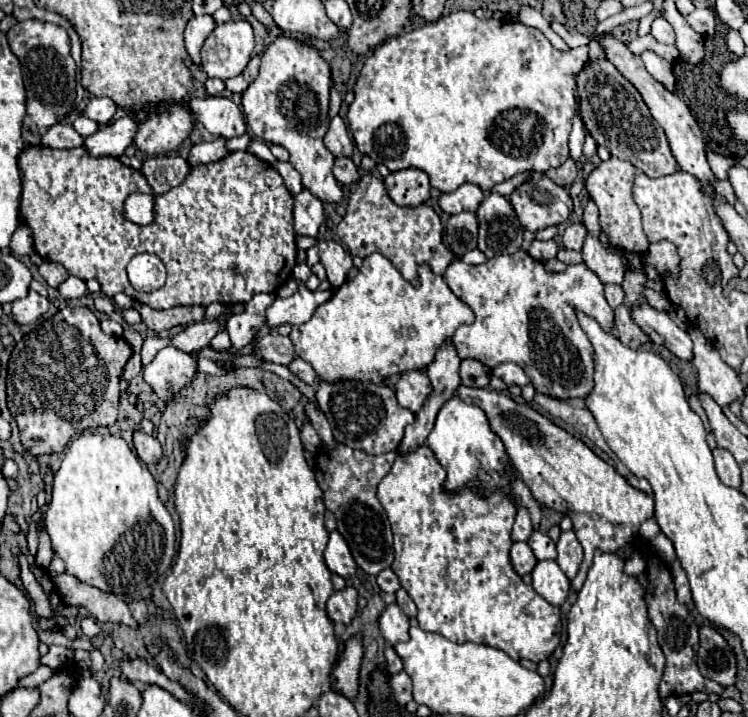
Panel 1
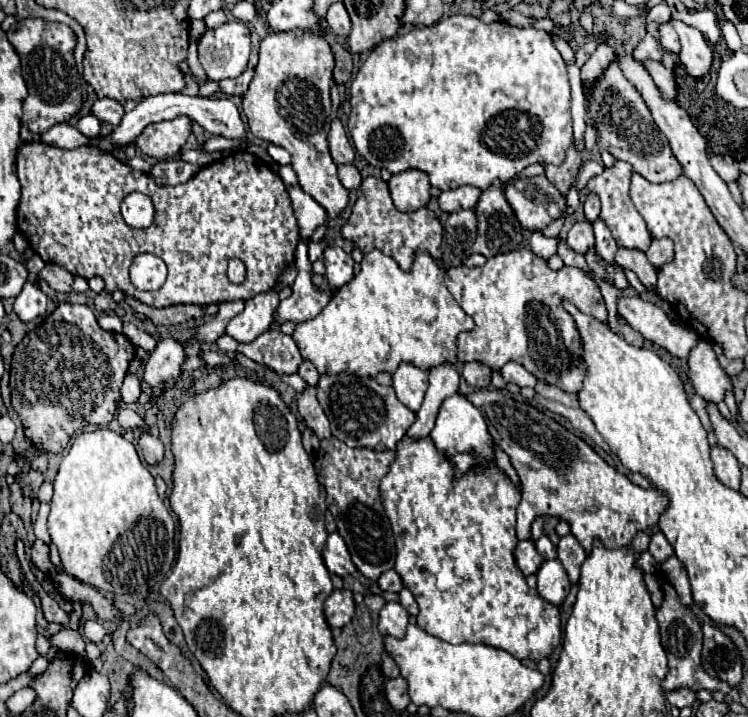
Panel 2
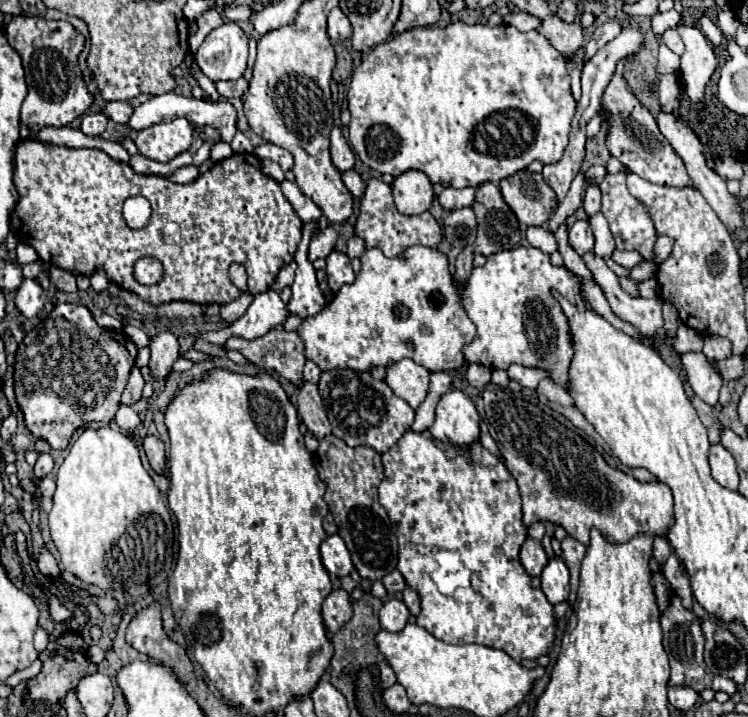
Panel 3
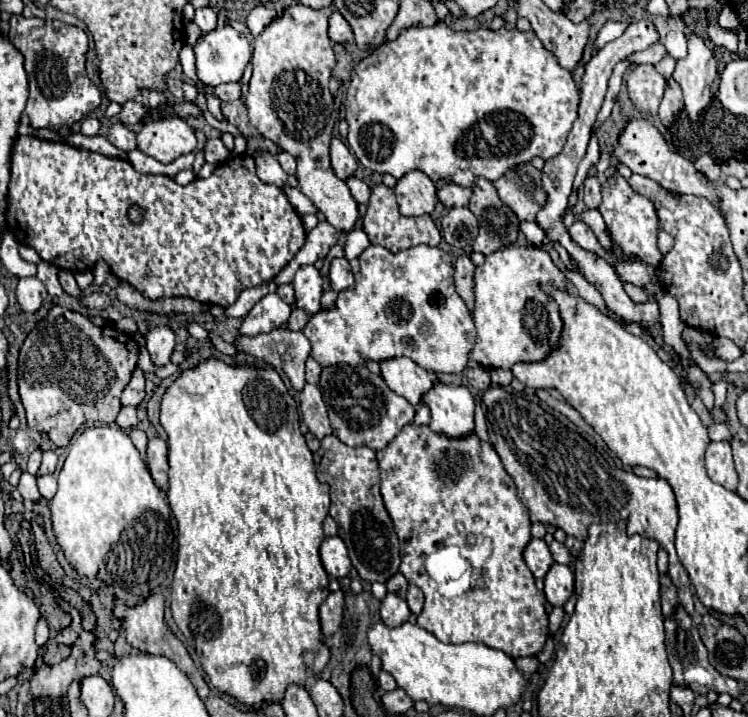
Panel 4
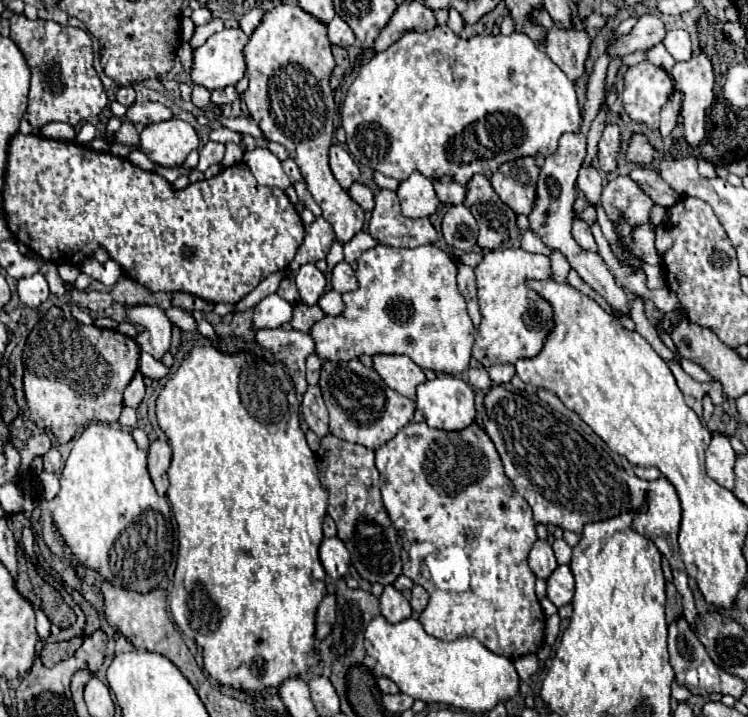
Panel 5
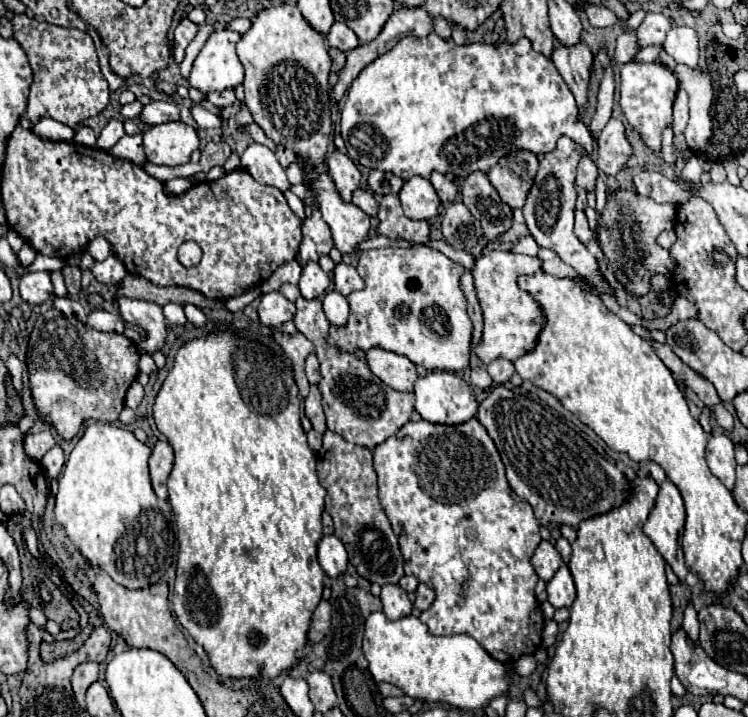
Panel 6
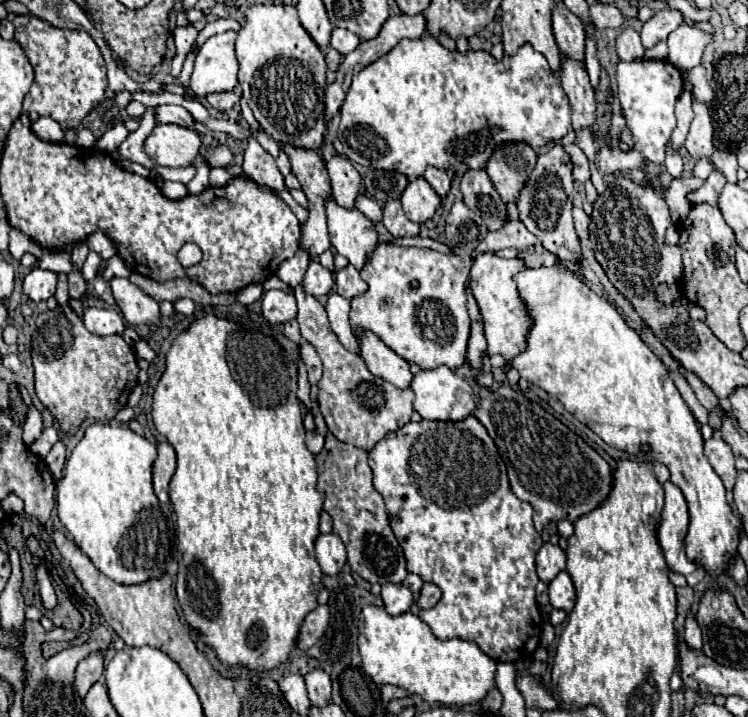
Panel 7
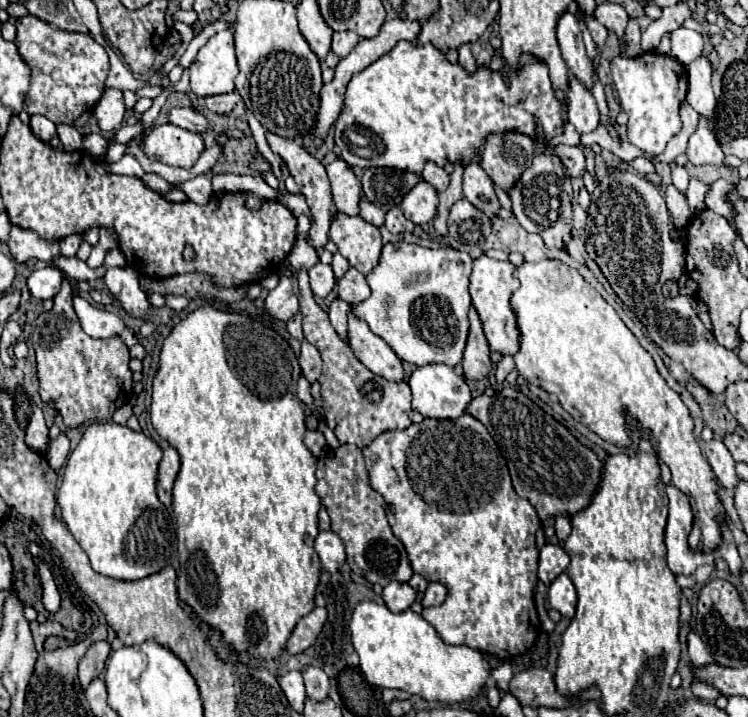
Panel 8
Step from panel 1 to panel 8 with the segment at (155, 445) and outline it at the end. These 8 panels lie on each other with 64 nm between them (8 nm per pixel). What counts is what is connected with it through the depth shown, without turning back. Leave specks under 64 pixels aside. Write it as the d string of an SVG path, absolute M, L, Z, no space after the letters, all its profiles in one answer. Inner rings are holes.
M172 446L164 448L164 456L158 464L158 484L156 484L156 494L164 506L172 504L172 486L174 486L178 470L180 470L178 452Z

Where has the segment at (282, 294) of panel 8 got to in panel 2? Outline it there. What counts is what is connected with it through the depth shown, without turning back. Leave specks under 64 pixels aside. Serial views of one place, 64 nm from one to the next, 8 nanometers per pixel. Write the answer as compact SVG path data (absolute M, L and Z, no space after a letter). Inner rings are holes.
M268 290L268 292L256 294L254 298L246 300L244 312L236 314L228 322L226 334L242 344L256 340L262 332L266 332L272 326L272 322L274 322L272 314L274 314L278 302L280 300L278 300L276 290Z

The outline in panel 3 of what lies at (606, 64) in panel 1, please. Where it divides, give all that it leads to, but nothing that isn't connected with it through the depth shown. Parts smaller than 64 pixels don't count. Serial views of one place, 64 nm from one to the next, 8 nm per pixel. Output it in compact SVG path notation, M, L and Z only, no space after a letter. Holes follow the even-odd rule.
M616 64L616 72L604 90L604 100L602 100L602 110L600 114L604 116L608 124L608 134L606 134L606 148L614 158L618 158L630 172L642 176L644 180L652 184L662 184L662 186L688 186L692 184L690 176L686 174L684 162L680 156L676 156L674 148L668 144L668 140L662 136L662 132L656 126L654 116L650 110L636 98L634 90L624 78L624 64Z

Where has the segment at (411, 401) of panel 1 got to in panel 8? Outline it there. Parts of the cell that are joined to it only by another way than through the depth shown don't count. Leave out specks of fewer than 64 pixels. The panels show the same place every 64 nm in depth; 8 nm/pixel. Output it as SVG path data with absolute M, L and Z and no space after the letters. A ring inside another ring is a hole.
M350 314L348 332L350 332L348 346L368 370L392 382L402 382L406 378L402 360L380 336L372 334L364 320L358 320L354 314Z

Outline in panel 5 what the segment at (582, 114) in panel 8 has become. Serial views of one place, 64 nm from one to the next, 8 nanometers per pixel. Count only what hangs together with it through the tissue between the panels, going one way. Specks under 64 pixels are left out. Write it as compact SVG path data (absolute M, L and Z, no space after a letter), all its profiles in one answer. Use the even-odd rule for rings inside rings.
M538 6L530 12L532 22L546 30L544 48L546 54L558 64L558 68L570 78L578 80L584 74L584 62L588 56L588 32L576 28L556 28L544 6Z

